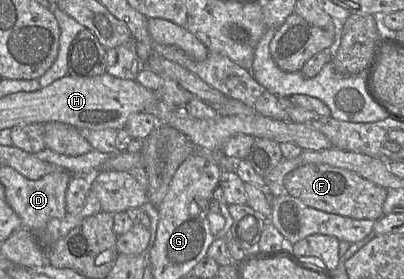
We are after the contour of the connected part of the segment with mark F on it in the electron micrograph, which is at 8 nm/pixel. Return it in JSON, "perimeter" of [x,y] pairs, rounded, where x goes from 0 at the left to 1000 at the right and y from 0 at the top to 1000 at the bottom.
{"perimeter":[[[760,588],[733,602],[703,638],[710,692],[770,746],[874,785],[936,789],[948,767],[958,674],[938,667],[851,602],[812,588]]]}

